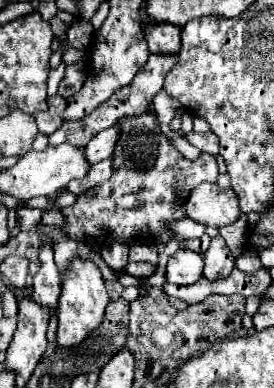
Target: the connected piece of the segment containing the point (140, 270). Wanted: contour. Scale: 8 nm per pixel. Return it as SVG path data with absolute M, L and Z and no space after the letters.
M127 263L123 271L141 279L141 277L149 277L155 271L155 265L151 265L151 263Z

